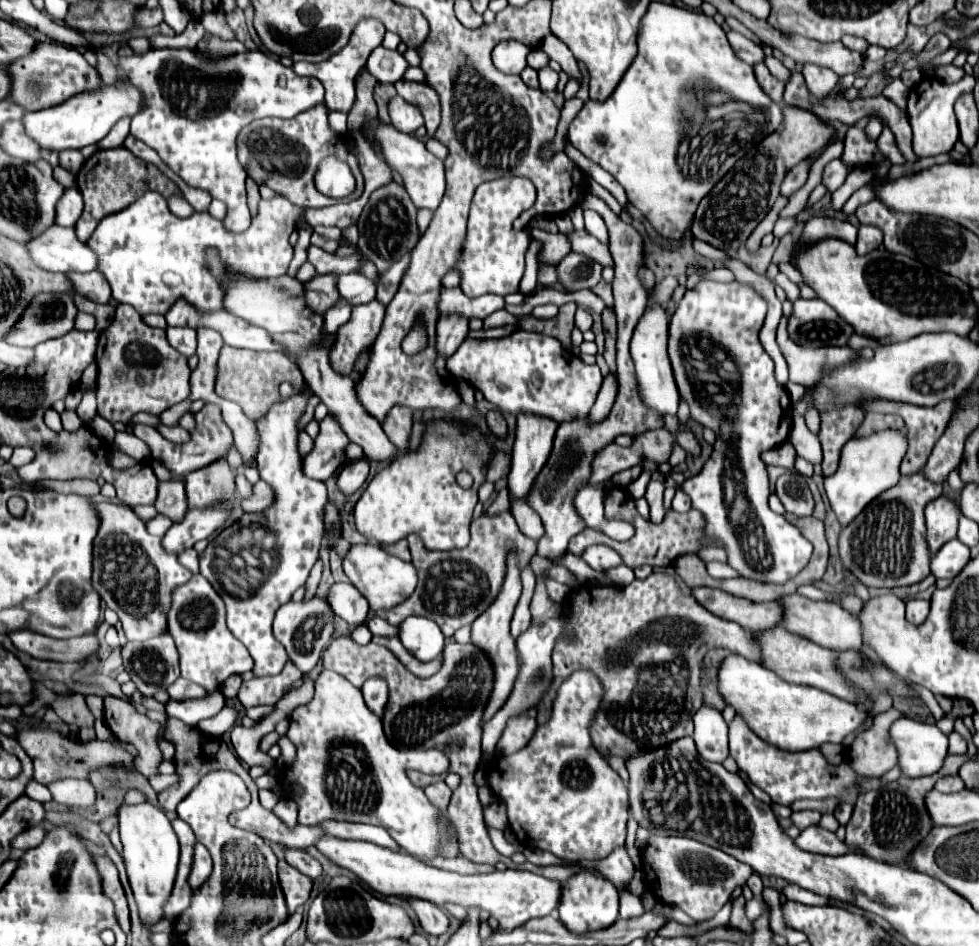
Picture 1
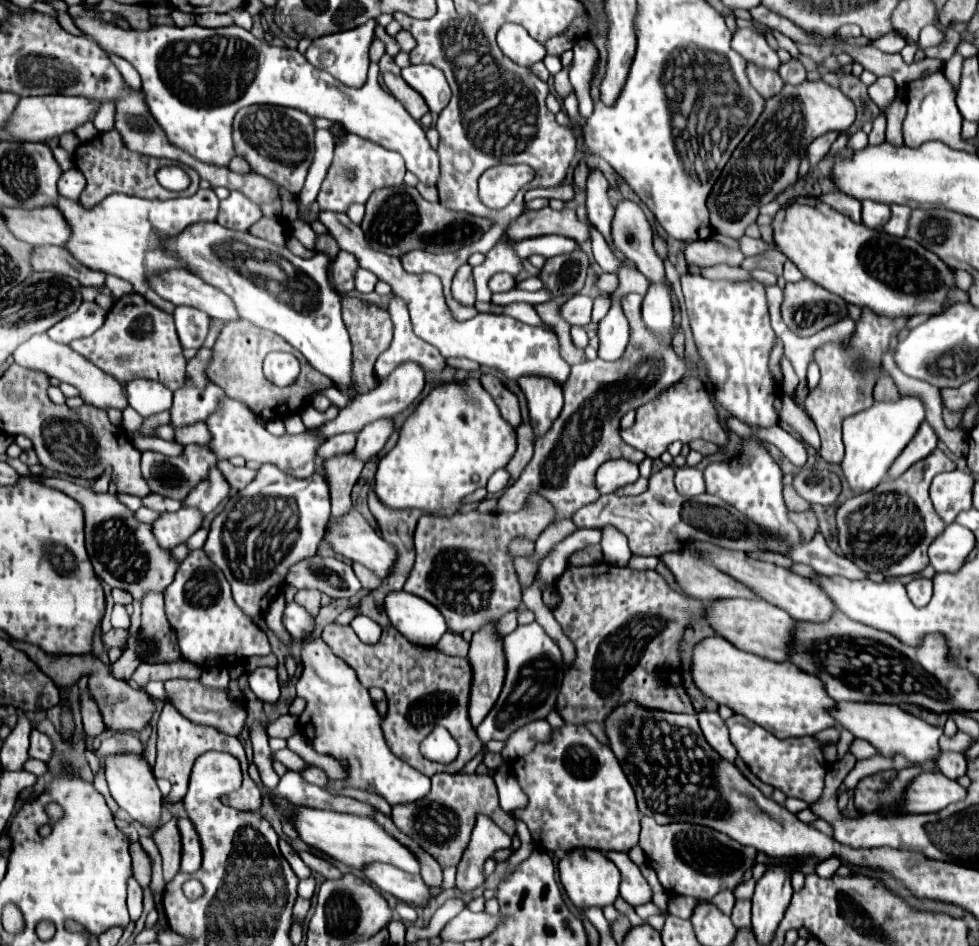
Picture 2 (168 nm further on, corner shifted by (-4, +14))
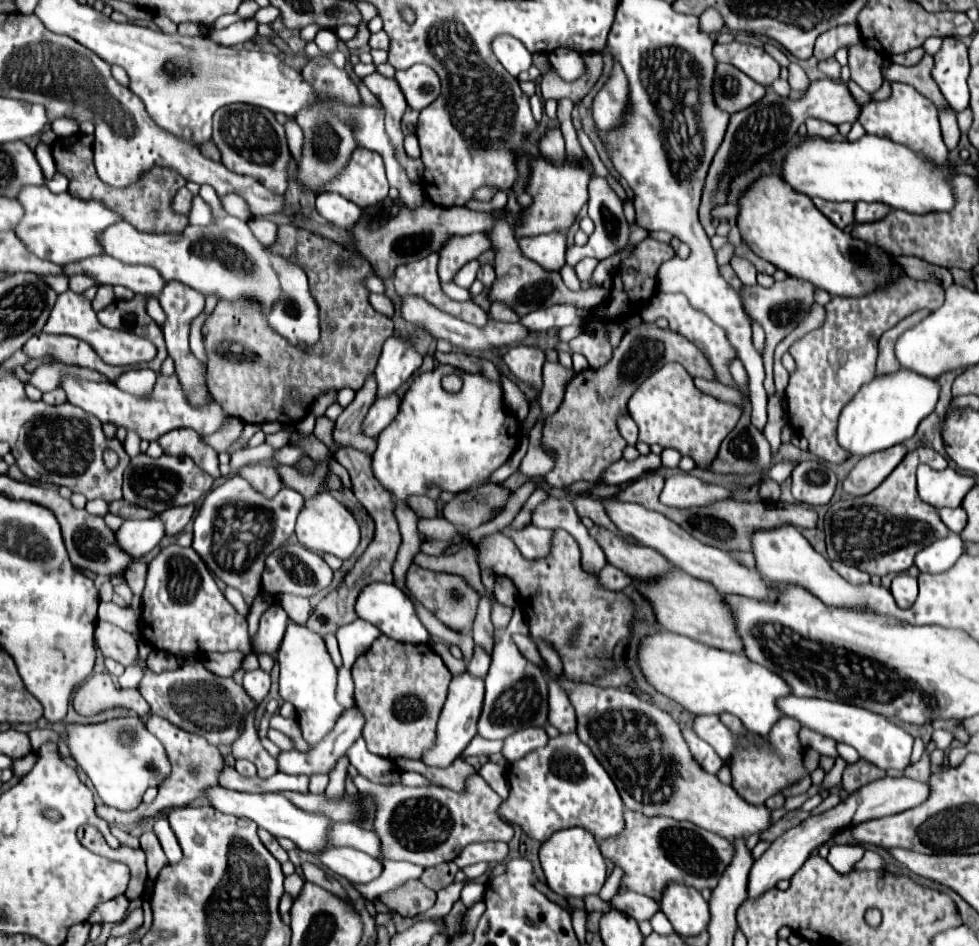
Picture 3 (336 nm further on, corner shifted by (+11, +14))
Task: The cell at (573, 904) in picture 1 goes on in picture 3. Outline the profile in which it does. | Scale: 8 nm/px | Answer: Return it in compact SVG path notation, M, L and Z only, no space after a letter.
M567 828L555 832L549 840L545 840L539 848L541 866L547 878L547 886L559 896L587 896L599 894L605 884L605 858L599 852L599 844L585 828Z

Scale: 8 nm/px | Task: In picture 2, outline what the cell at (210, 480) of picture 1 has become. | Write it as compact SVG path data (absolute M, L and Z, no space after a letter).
M212 468L208 472L208 478L202 480L182 502L186 508L198 508L202 514L212 512L222 500L226 500L230 494L228 480L220 474L218 468Z

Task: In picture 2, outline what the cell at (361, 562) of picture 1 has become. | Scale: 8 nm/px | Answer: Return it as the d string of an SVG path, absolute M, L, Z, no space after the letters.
M356 510L348 512L348 516L340 516L340 520L336 520L336 522L330 520L324 540L332 546L332 550L336 554L342 554L344 558L348 558L352 562L358 562L358 564L366 566L368 570L372 570L380 578L384 578L392 570L392 566L396 562L396 550L388 542L384 542L376 534L376 530L366 522L366 518Z

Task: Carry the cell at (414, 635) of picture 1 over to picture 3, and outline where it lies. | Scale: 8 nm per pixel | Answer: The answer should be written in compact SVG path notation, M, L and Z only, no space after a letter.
M371 582L367 584L355 602L355 612L361 620L371 622L373 626L377 626L385 636L393 638L393 640L401 640L401 642L411 642L411 644L423 644L429 640L429 634L425 630L425 626L421 624L421 620L415 614L415 608L411 604L411 600L395 586L395 584L385 584L385 582Z

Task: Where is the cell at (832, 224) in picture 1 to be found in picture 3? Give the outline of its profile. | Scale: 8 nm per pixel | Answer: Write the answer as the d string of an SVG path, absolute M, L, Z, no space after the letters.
M813 198L813 204L821 214L825 214L837 228L847 228L855 222L855 204L853 202L827 202L821 198Z

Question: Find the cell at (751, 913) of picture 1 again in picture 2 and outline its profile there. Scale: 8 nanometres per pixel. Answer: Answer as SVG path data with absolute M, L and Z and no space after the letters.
M736 900L734 912L732 912L732 922L738 928L750 926L750 900Z

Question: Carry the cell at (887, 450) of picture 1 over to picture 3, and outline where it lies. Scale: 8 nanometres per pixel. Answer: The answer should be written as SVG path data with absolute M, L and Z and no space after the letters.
M907 368L887 376L875 376L871 382L863 384L853 400L843 408L837 428L839 444L853 456L867 456L905 442L915 434L919 422L935 410L939 390L941 386L937 380L917 376L917 372Z

